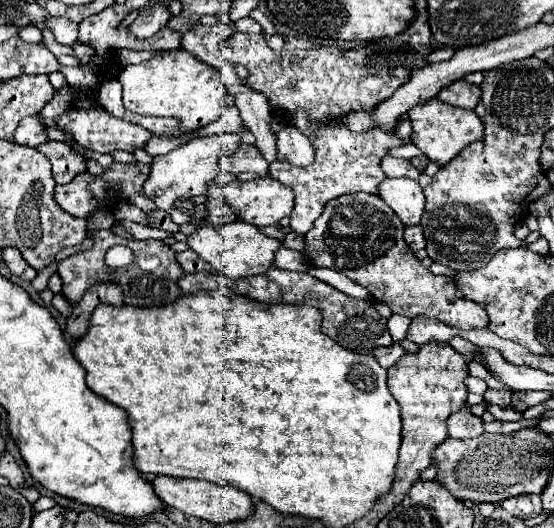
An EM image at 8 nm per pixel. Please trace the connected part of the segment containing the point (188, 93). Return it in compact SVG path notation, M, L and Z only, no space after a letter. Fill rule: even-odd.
M183 48L157 52L143 64L125 66L119 74L123 86L123 104L141 116L173 116L185 130L197 130L215 122L223 114L225 84L217 68L203 64Z

